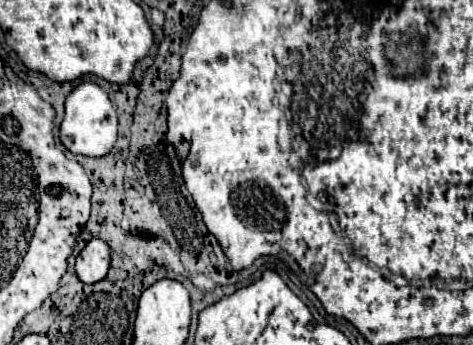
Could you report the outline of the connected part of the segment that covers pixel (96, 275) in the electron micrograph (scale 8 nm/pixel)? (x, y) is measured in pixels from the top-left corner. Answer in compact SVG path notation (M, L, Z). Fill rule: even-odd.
M92 239L76 257L76 275L82 283L98 283L110 271L110 247L100 239Z

